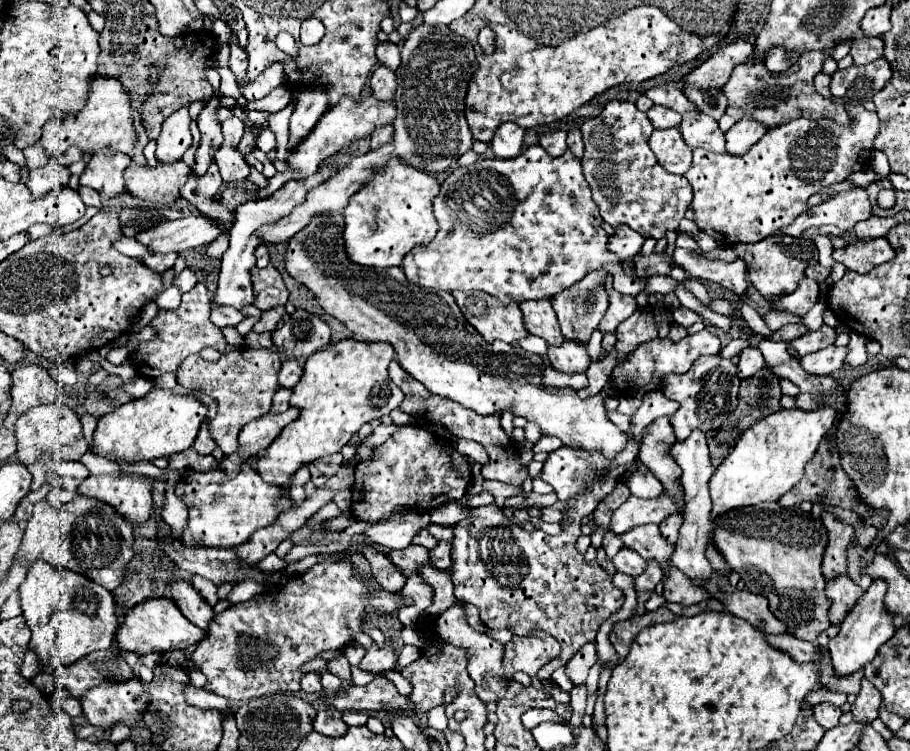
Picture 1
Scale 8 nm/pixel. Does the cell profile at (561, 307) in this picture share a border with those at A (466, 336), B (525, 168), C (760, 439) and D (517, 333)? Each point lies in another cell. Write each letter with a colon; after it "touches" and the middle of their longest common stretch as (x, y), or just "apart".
A: apart
B: touches (562, 290)
C: apart
D: apart

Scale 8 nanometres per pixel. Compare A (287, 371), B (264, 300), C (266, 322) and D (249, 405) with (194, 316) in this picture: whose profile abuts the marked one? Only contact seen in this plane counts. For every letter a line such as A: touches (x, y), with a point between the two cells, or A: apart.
A: apart
B: apart
C: apart
D: touches (186, 358)

